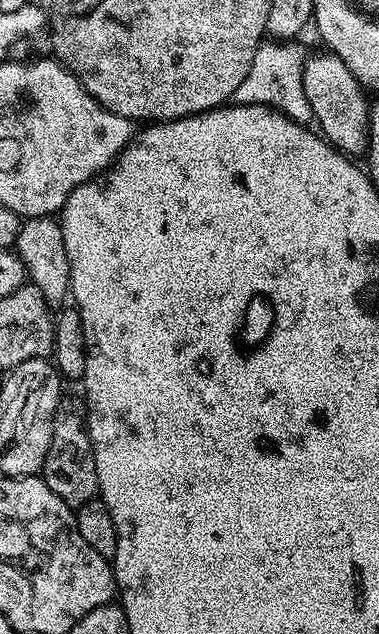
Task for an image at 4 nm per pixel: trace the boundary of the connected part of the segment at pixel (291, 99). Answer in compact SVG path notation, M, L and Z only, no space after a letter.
M263 43L259 45L256 55L252 59L252 67L248 67L248 75L236 87L232 101L235 105L269 105L277 109L285 117L291 117L299 123L311 120L308 95L304 95L302 82L302 67L304 53L293 49L290 43Z

